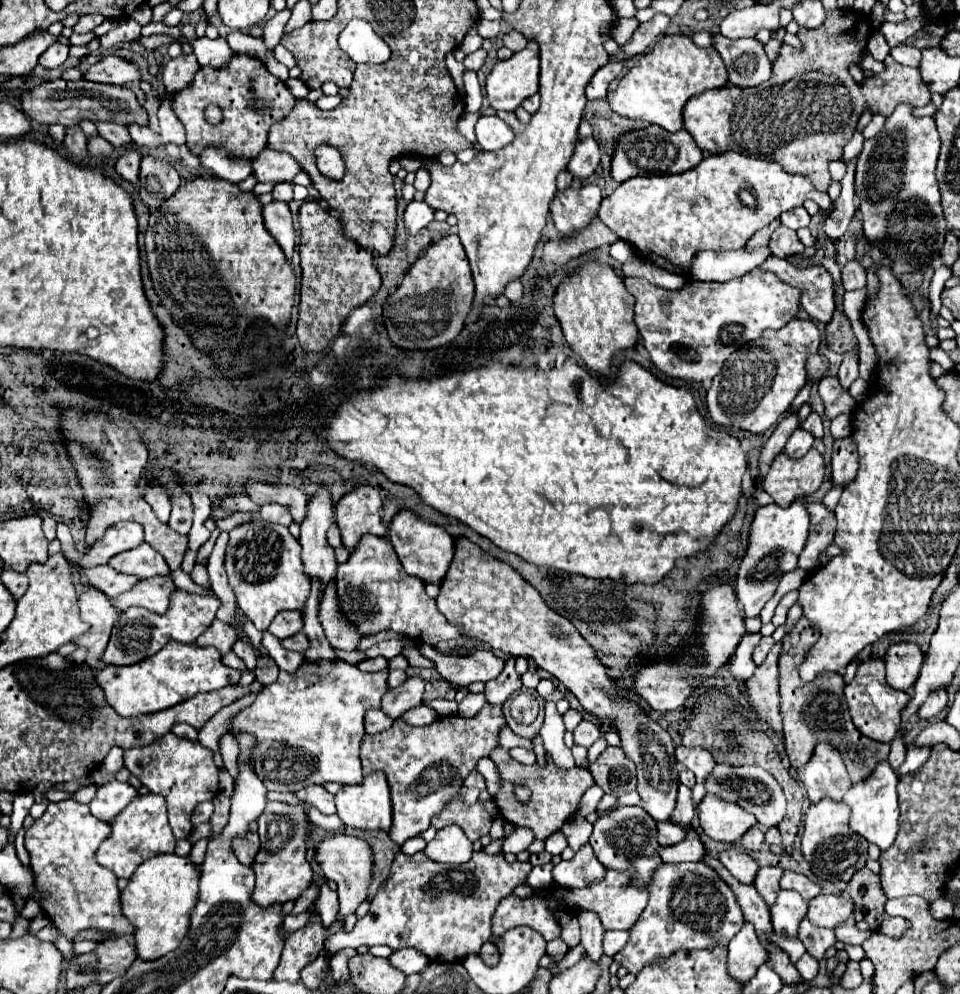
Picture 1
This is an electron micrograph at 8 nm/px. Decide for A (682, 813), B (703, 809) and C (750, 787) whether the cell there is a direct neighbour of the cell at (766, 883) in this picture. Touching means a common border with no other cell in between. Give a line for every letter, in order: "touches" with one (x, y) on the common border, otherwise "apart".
A: apart
B: apart
C: apart

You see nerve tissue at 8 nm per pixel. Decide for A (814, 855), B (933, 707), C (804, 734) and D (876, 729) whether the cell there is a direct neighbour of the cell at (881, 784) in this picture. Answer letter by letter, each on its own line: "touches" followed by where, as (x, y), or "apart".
A: touches (849, 825)
B: apart
C: touches (871, 773)
D: apart

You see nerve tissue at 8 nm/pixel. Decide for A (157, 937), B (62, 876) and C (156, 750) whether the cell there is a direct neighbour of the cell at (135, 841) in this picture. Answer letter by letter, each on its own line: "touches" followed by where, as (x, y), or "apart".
A: touches (149, 858)
B: touches (96, 852)
C: touches (167, 813)

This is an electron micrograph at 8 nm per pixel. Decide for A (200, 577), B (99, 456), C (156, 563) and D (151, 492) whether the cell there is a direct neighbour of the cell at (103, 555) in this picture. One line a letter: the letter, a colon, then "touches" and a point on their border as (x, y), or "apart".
A: apart
B: touches (119, 521)
C: touches (124, 551)
D: apart

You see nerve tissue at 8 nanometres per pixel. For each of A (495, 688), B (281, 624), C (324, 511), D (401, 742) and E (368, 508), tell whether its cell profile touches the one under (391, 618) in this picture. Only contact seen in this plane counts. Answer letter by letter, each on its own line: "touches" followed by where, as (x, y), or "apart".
A: apart
B: apart
C: touches (335, 573)
D: apart
E: touches (364, 536)

